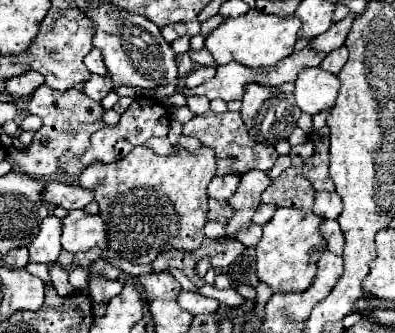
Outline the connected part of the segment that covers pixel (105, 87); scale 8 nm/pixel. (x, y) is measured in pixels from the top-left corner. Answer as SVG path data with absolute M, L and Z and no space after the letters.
M93 74L85 84L83 84L83 92L95 100L95 102L101 102L109 92L113 90L113 82L109 80L109 76L97 76Z

